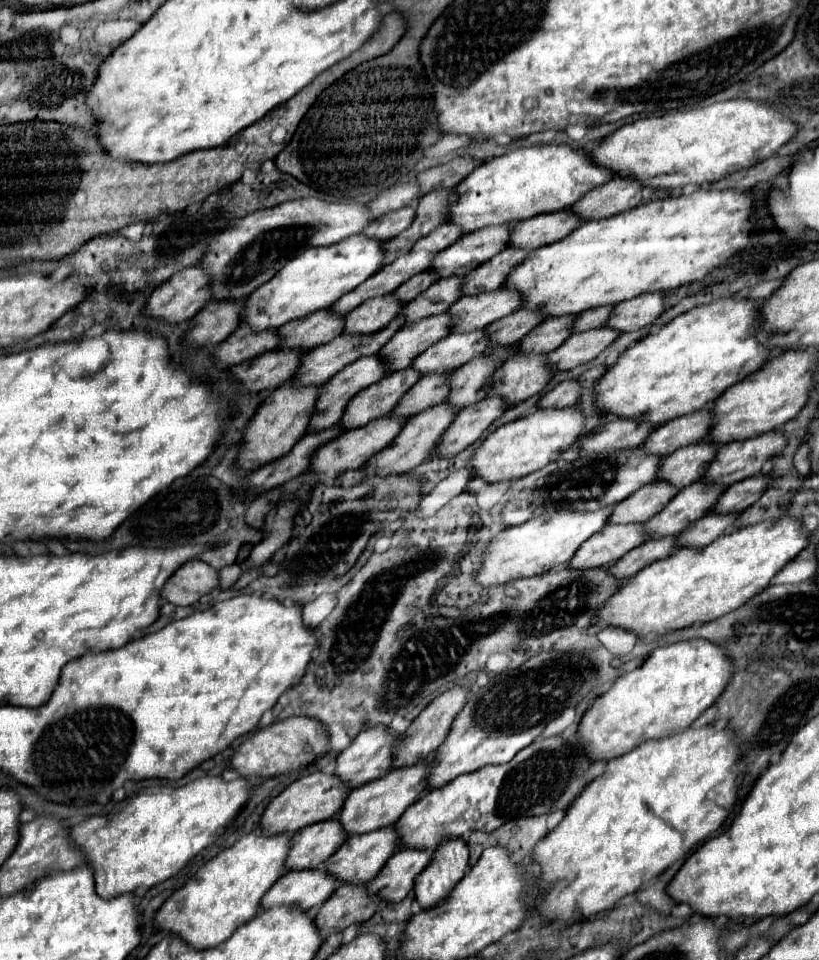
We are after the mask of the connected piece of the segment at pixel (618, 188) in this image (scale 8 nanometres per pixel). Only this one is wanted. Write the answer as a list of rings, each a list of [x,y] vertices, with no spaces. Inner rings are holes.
[[[614,177],[610,183],[604,183],[602,187],[586,193],[578,203],[570,207],[570,211],[578,211],[584,221],[606,219],[626,209],[638,207],[642,203],[640,189],[642,185],[636,179]]]

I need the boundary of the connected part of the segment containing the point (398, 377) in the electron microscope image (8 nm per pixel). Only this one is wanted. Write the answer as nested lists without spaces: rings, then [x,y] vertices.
[[[408,367],[404,371],[396,371],[386,375],[386,379],[380,379],[378,383],[366,387],[366,391],[360,391],[350,399],[346,405],[346,411],[342,415],[340,427],[342,429],[354,429],[370,423],[370,419],[378,419],[382,415],[388,415],[392,407],[398,403],[398,399],[420,379],[420,375]]]

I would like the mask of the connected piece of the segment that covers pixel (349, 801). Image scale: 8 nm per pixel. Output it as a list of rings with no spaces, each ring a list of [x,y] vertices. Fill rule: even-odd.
[[[424,759],[410,767],[392,769],[386,777],[370,781],[358,789],[352,789],[336,819],[342,819],[342,825],[346,827],[346,831],[350,831],[350,835],[362,835],[366,831],[376,831],[378,827],[390,827],[390,823],[396,823],[400,819],[400,815],[426,789],[428,769],[430,769],[428,759]]]

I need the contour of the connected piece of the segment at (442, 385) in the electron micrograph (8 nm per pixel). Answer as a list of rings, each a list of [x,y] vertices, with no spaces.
[[[448,373],[422,377],[394,407],[392,415],[414,417],[418,411],[426,411],[426,407],[434,407],[434,403],[442,403],[448,395]]]

